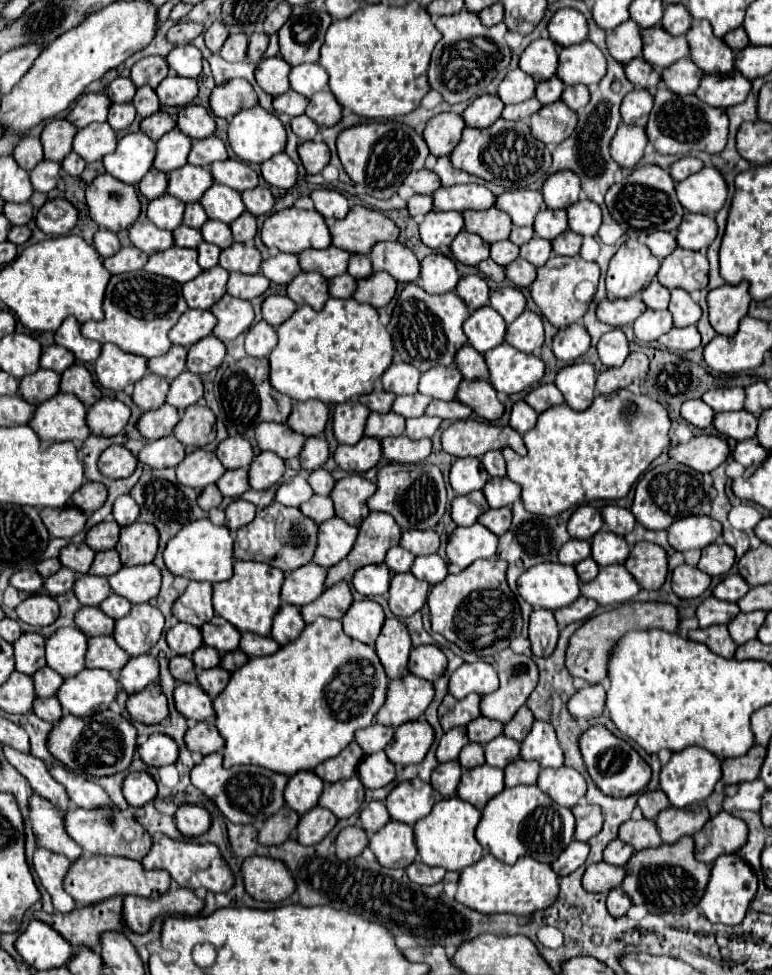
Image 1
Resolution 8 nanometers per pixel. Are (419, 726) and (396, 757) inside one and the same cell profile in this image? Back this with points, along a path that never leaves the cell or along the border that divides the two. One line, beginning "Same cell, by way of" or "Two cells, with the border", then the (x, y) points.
Same cell, by way of (403, 736)

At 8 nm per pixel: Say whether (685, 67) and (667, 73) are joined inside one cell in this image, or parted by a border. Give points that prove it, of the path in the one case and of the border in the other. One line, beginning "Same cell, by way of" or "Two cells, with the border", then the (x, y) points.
Same cell, by way of (676, 68)

